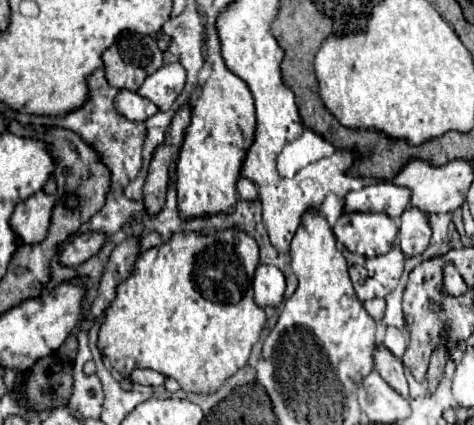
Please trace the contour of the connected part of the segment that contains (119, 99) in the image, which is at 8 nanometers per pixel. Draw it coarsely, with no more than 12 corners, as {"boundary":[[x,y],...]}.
{"boundary":[[119,90],[117,114],[133,122],[159,112],[151,100],[137,92]]}

